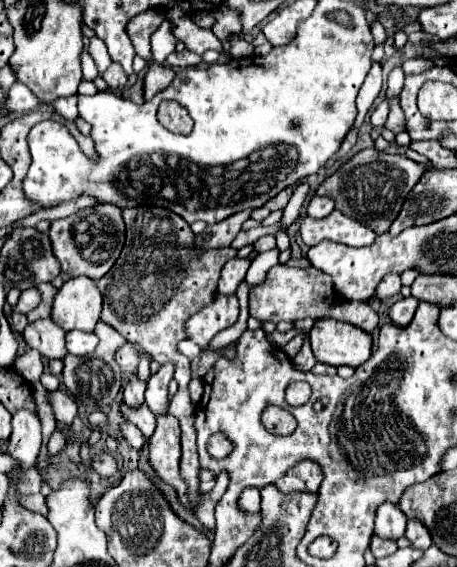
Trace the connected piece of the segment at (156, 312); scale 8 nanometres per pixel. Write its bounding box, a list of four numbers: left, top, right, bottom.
[96,206,236,508]

